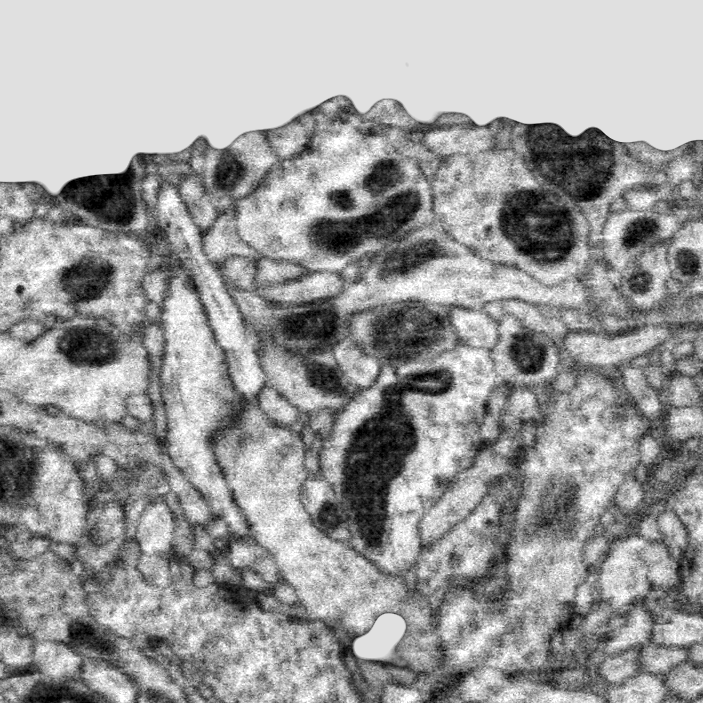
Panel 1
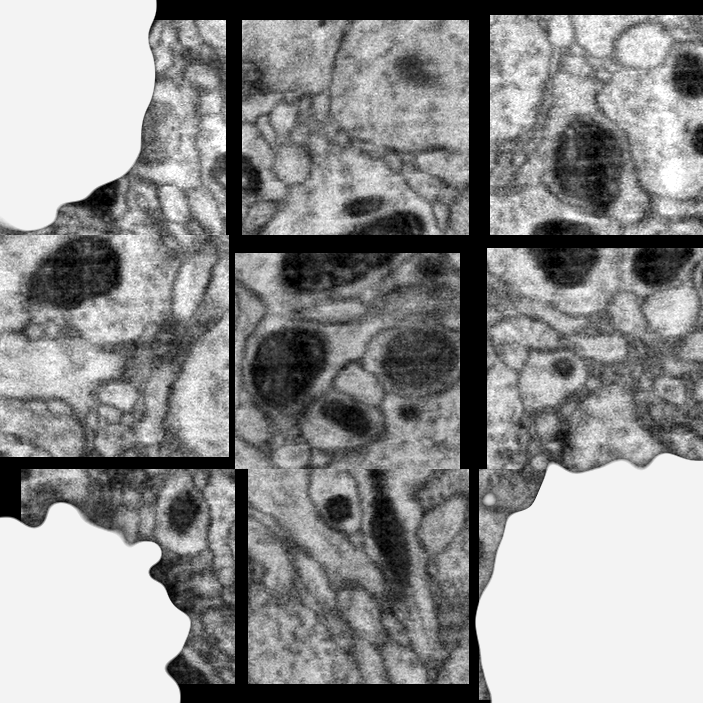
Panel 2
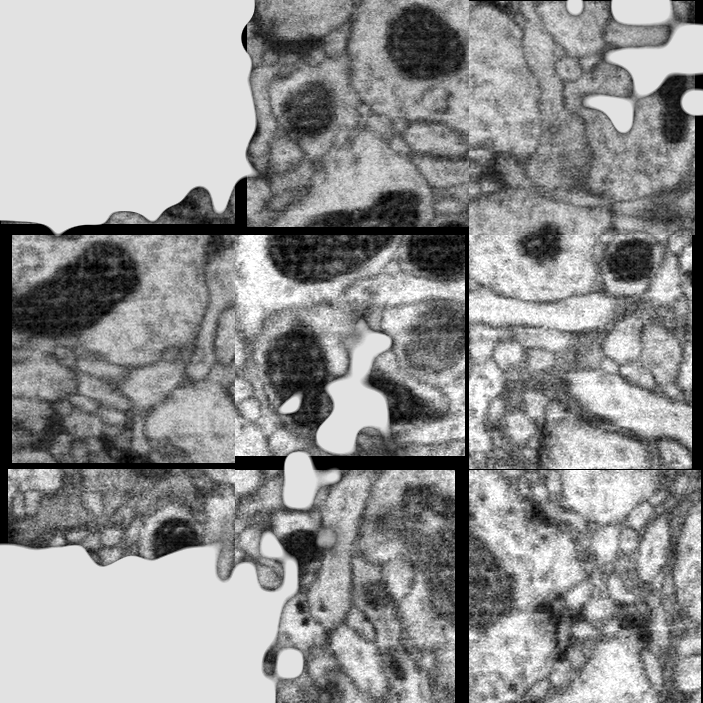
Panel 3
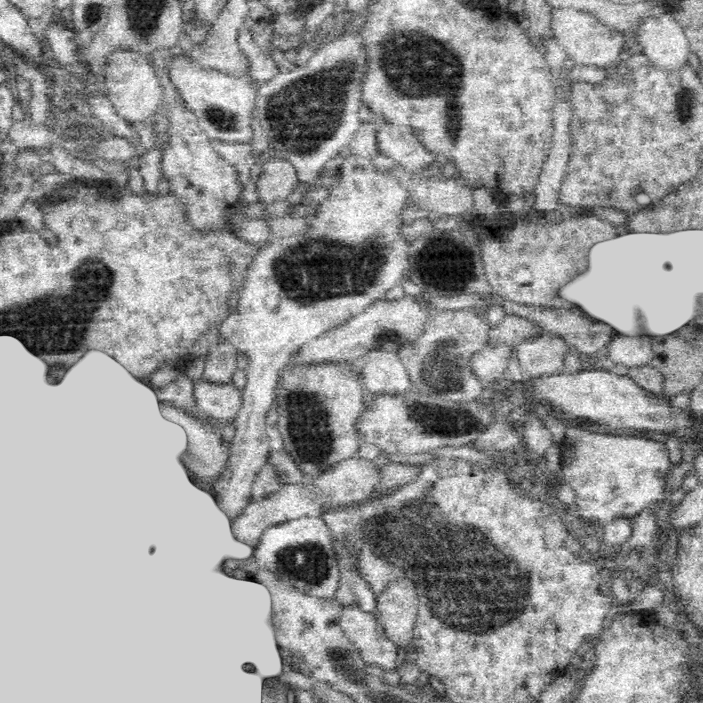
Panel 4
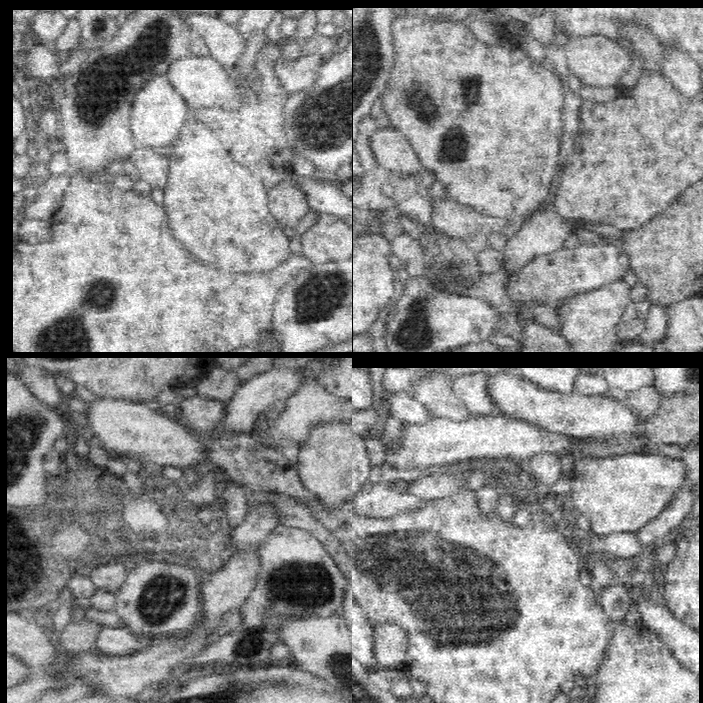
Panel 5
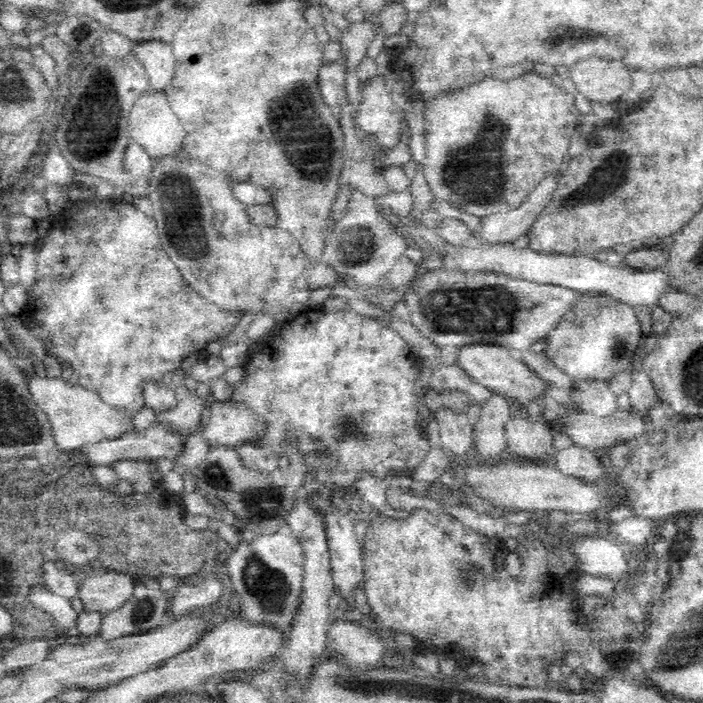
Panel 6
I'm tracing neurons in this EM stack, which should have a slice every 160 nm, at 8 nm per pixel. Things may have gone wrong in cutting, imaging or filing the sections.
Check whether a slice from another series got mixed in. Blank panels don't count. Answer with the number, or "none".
none

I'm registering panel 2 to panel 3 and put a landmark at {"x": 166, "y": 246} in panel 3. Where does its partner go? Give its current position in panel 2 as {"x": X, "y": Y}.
{"x": 148, "y": 241}

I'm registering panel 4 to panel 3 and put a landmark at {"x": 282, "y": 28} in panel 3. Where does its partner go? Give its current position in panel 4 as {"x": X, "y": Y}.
{"x": 270, "y": 36}

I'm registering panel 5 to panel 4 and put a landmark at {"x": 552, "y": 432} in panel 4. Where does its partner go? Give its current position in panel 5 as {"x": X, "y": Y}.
{"x": 547, "y": 448}

